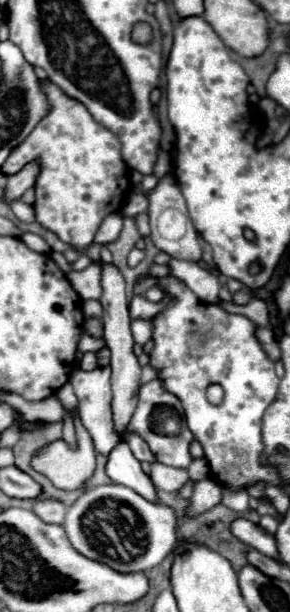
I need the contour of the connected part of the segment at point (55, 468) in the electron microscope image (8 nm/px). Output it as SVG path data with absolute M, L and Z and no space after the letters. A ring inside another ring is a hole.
M79 420L75 422L75 430L77 448L71 448L65 440L55 440L31 458L31 468L47 476L53 486L61 490L79 490L87 486L95 472L95 448L91 436Z

